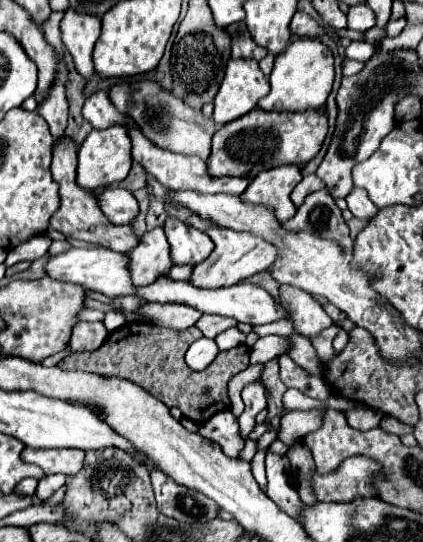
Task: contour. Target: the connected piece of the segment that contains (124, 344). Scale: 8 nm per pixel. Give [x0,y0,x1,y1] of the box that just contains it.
[58,322,250,424]

